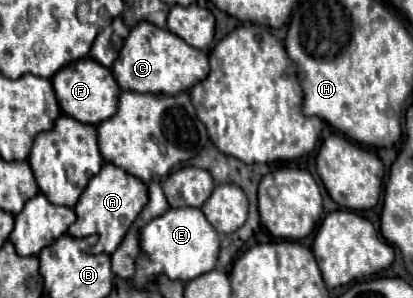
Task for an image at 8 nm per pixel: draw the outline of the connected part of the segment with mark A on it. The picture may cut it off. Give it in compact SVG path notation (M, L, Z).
M105 163L103 171L99 171L99 175L95 175L95 179L91 179L83 189L83 195L75 205L77 221L69 227L69 235L75 239L97 235L99 239L89 251L111 255L123 241L125 233L129 231L129 227L133 225L135 217L141 213L145 203L147 203L147 185L135 179L133 175L127 175L121 167Z

